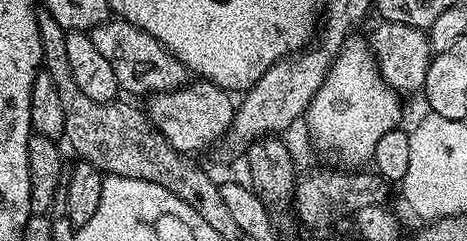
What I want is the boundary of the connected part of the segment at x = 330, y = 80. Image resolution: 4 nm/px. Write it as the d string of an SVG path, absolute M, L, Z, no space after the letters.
M350 35L332 60L322 87L308 105L308 137L320 149L333 153L344 167L364 167L374 155L378 139L397 128L401 94L384 82L367 36Z

